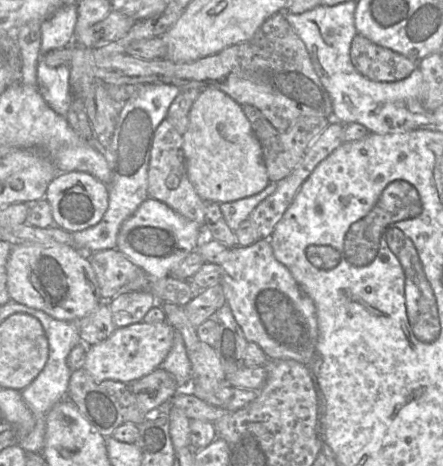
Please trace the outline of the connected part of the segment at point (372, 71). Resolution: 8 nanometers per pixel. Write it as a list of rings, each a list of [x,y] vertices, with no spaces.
[[[358,33],[351,43],[350,59],[358,73],[376,82],[403,80],[418,67],[419,62],[376,45]]]

